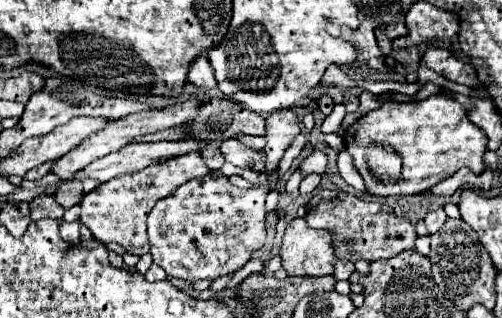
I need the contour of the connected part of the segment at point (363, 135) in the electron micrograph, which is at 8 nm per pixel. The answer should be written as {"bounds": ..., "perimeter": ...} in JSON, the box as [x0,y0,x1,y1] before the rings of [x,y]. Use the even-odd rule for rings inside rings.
{"bounds":[344,94,486,196],"perimeter":[[[442,94],[430,96],[416,104],[400,104],[400,102],[384,102],[378,110],[368,112],[360,120],[356,120],[344,134],[346,150],[354,158],[356,170],[362,174],[370,194],[378,196],[394,196],[394,194],[420,194],[428,190],[436,182],[446,180],[462,166],[474,170],[474,174],[482,174],[484,152],[486,152],[486,136],[482,130],[476,130],[468,120],[464,108]],[[372,144],[382,144],[394,148],[396,154],[402,156],[402,176],[394,184],[382,184],[376,176],[372,176],[366,164],[366,148]]]}

